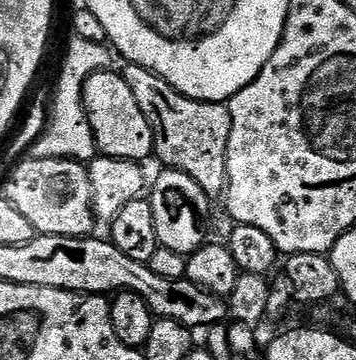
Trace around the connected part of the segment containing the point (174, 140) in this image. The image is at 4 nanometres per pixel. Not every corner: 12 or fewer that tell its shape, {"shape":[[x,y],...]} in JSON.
{"shape":[[121,70],[152,127],[154,157],[207,197],[228,179],[229,108]]}

